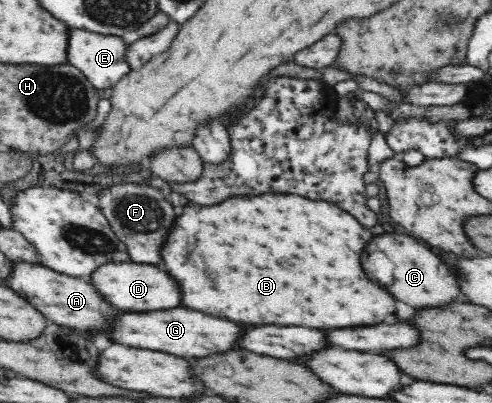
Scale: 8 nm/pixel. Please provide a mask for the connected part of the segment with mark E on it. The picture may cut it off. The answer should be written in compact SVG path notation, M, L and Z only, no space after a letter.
M71 30L71 40L69 40L69 62L77 66L89 82L98 89L113 88L124 76L129 74L131 65L128 61L127 44L121 36L103 34L93 34L87 30Z

